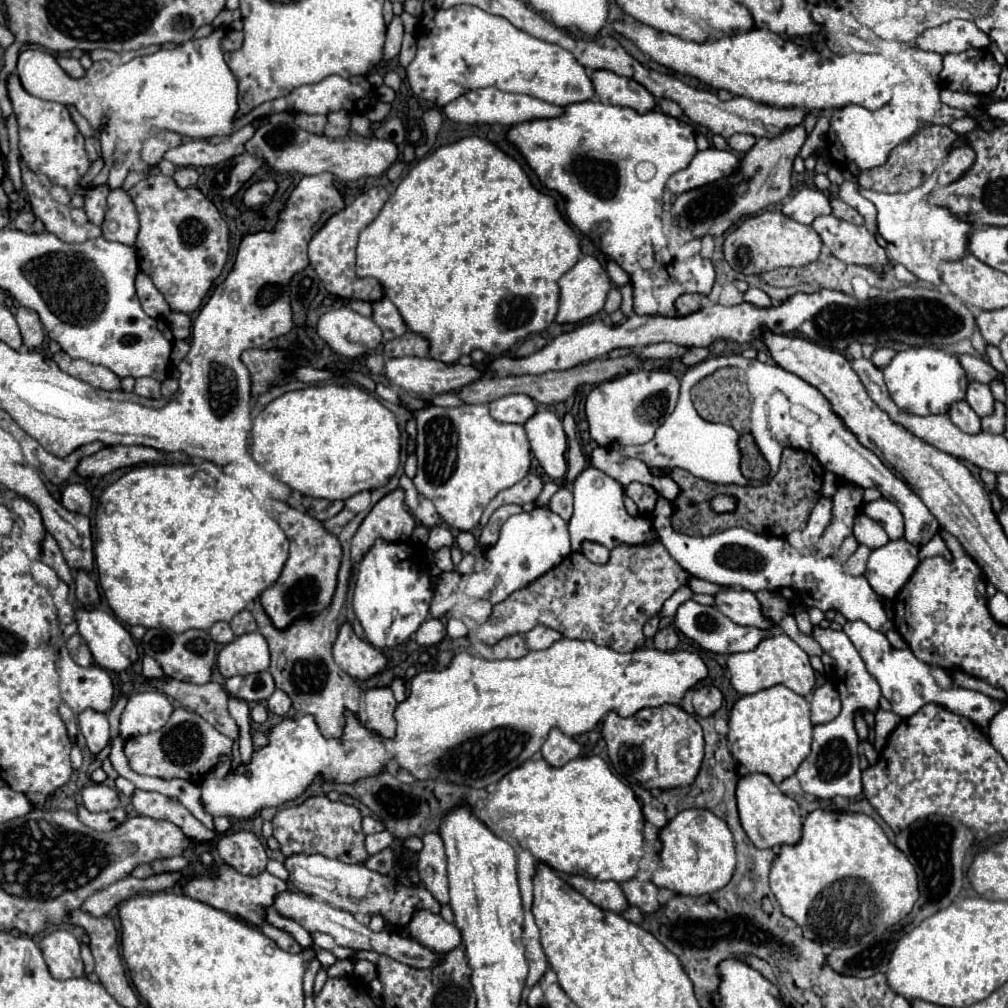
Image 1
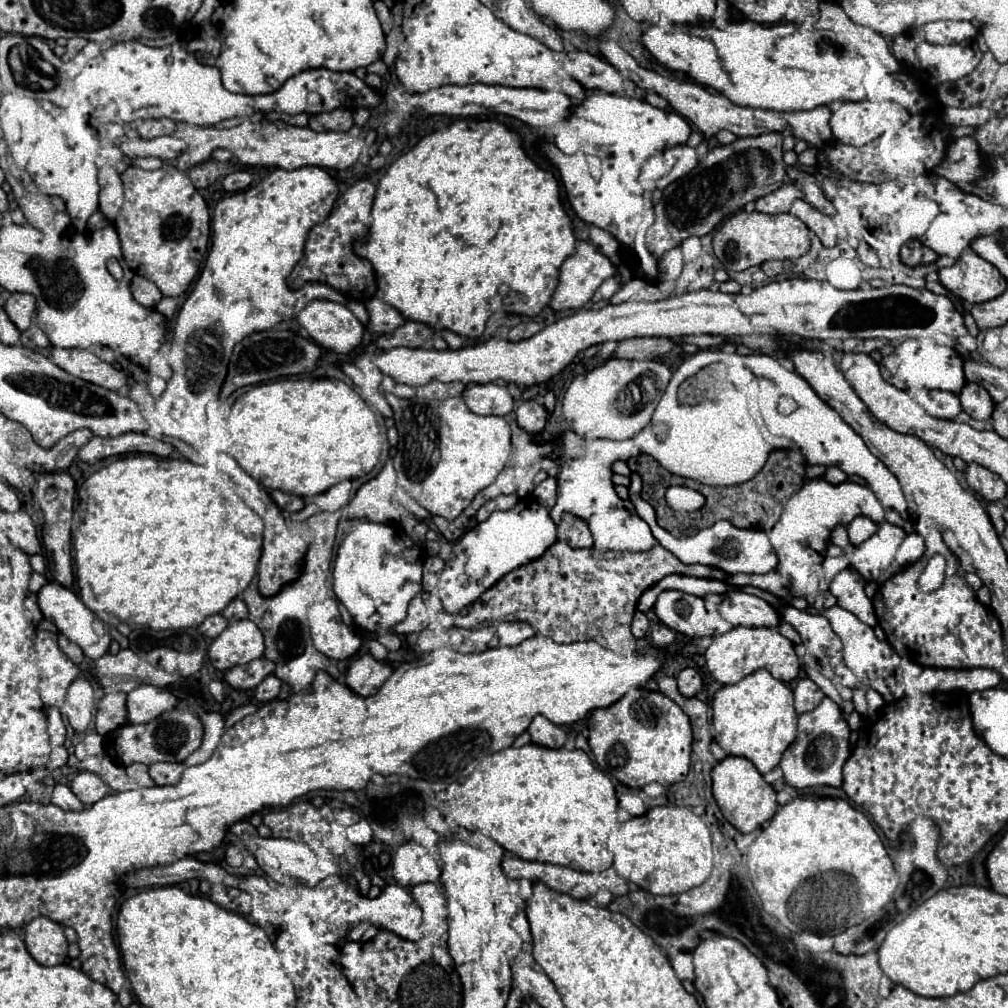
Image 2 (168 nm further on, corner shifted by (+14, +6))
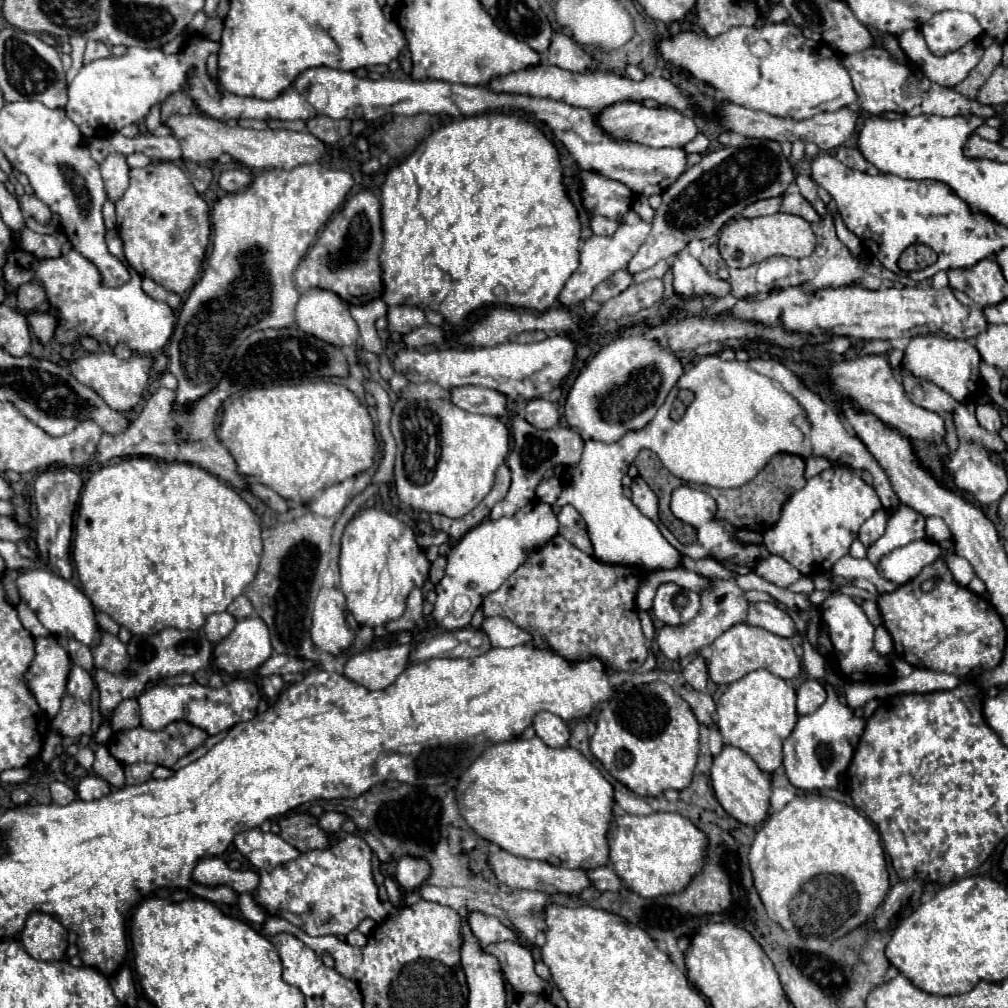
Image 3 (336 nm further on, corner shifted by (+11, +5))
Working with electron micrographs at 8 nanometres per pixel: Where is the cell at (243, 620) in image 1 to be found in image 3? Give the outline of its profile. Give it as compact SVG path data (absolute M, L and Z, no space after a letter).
M238 596L230 606L228 606L228 612L236 618L236 620L242 620L242 618L248 618L252 616L252 604L246 596Z

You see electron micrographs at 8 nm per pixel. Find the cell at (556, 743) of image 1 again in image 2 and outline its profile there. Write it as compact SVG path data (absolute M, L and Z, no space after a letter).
M537 715L531 725L529 725L529 735L531 741L535 745L541 747L551 747L551 749L559 749L565 743L565 733L561 727L557 727L555 723L551 723L549 719L545 719L543 715Z

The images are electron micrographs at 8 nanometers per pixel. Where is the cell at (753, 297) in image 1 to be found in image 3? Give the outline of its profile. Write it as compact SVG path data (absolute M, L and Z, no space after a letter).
M680 252L672 260L674 272L674 290L680 296L692 296L708 292L716 298L730 294L730 284L726 280L710 276L704 266L700 266L688 252Z

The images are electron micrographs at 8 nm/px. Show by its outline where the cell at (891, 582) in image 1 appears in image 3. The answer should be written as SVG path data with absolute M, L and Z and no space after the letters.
M900 506L890 518L888 518L888 526L886 526L886 532L880 540L876 540L876 544L872 544L868 548L868 560L872 564L878 564L882 556L886 556L888 552L908 544L908 542L914 542L914 540L920 540L924 538L926 532L924 532L924 516L920 516L918 512L914 512L912 508L908 506Z

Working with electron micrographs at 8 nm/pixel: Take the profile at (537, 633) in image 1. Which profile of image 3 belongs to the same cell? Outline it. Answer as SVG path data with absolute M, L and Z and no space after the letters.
M500 616L484 618L482 630L488 634L492 646L500 646L500 648L514 648L514 646L532 642L530 632L524 632L522 628L512 624L508 618L500 618Z

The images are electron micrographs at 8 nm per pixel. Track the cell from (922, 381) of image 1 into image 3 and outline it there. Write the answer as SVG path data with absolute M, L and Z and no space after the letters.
M914 336L914 338L910 338L910 344L908 344L908 348L904 352L904 358L902 358L902 368L904 370L912 372L920 380L928 380L928 382L936 384L938 388L948 392L958 402L967 402L971 397L972 400L975 397L978 399L978 396L980 398L980 385L977 382L983 382L983 380L981 380L979 364L980 354L968 340L952 340L952 338L938 338L938 336Z

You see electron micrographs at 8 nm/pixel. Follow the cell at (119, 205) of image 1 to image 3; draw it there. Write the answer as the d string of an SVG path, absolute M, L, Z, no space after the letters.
M110 154L100 164L100 172L102 172L102 180L104 180L108 200L116 202L128 188L128 172L130 172L130 168L126 164L126 156Z

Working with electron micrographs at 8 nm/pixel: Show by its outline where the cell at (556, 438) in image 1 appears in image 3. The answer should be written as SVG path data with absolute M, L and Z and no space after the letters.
M534 398L524 408L524 420L528 420L534 428L546 430L558 424L558 408L544 398Z

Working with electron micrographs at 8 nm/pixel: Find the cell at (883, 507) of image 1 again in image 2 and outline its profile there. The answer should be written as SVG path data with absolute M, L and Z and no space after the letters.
M811 479L789 499L781 519L771 529L769 539L775 549L783 549L793 543L801 543L801 545L809 543L809 547L823 553L833 527L847 525L849 521L853 521L859 515L865 515L865 517L873 519L875 523L881 523L885 519L885 511L881 507L877 495L873 495L873 491L867 485L859 485L859 483L851 483L851 481L833 485L825 479Z

